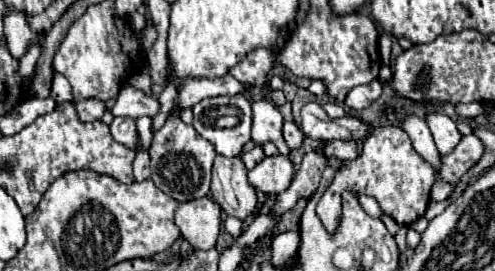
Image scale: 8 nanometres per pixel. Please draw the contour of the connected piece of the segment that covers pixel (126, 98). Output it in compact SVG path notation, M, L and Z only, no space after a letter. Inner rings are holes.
M131 84L121 90L115 106L111 108L113 116L155 116L159 112L159 100L155 96L147 96L143 90L133 88Z

